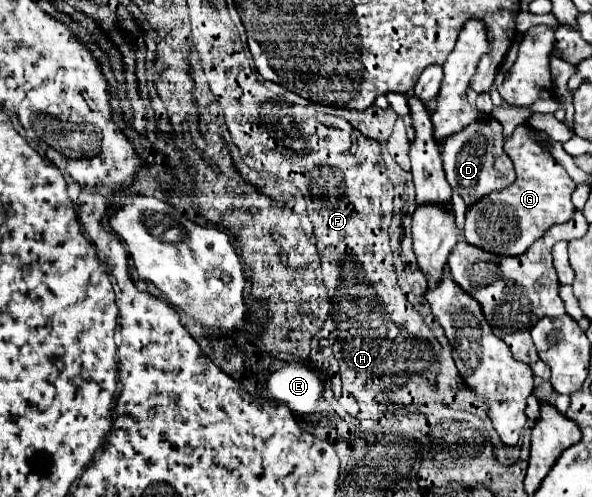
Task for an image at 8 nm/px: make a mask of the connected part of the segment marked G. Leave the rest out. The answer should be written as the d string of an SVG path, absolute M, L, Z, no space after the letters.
M518 126L504 142L504 152L516 168L516 182L502 192L492 192L466 214L466 242L498 256L520 256L554 224L564 224L574 214L570 200L576 184L552 154L532 140L530 126Z

